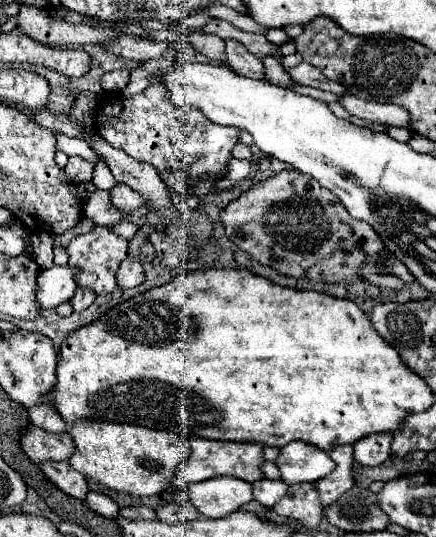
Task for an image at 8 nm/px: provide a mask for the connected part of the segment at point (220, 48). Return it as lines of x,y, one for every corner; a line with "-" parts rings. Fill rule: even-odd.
189,34
187,42
191,42
191,46
195,48
195,52
203,54
205,58
213,60
216,63
229,64
227,56
225,56
225,42
219,36
213,34

